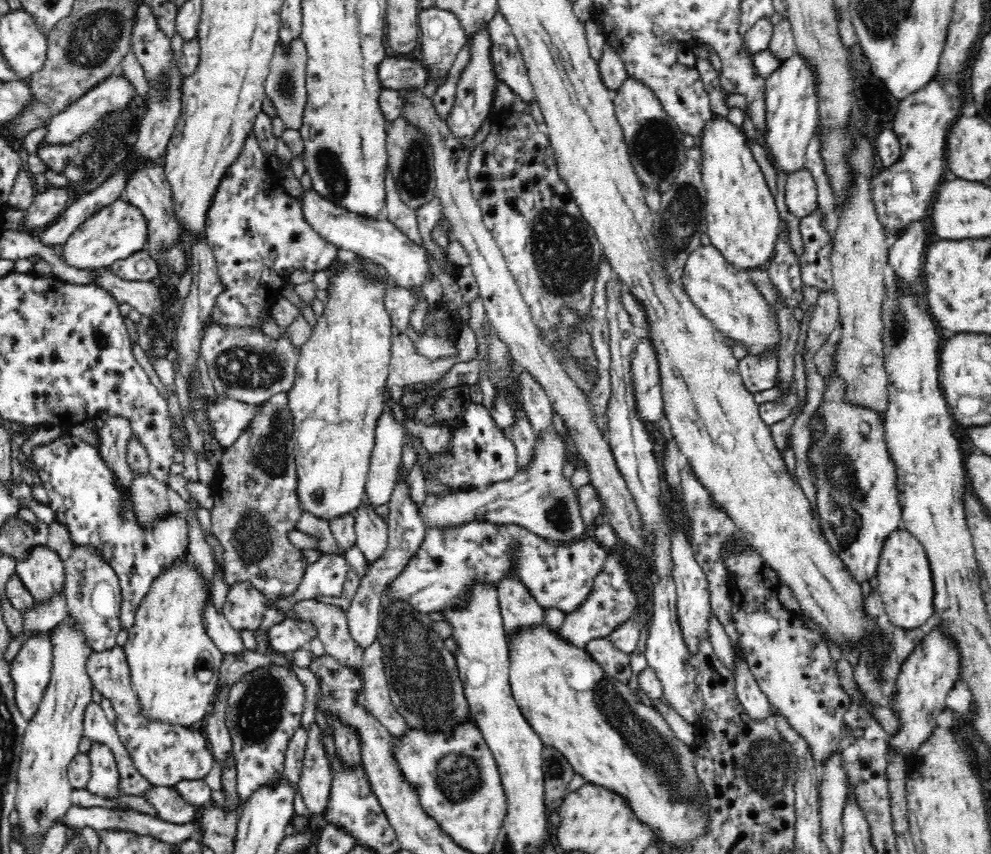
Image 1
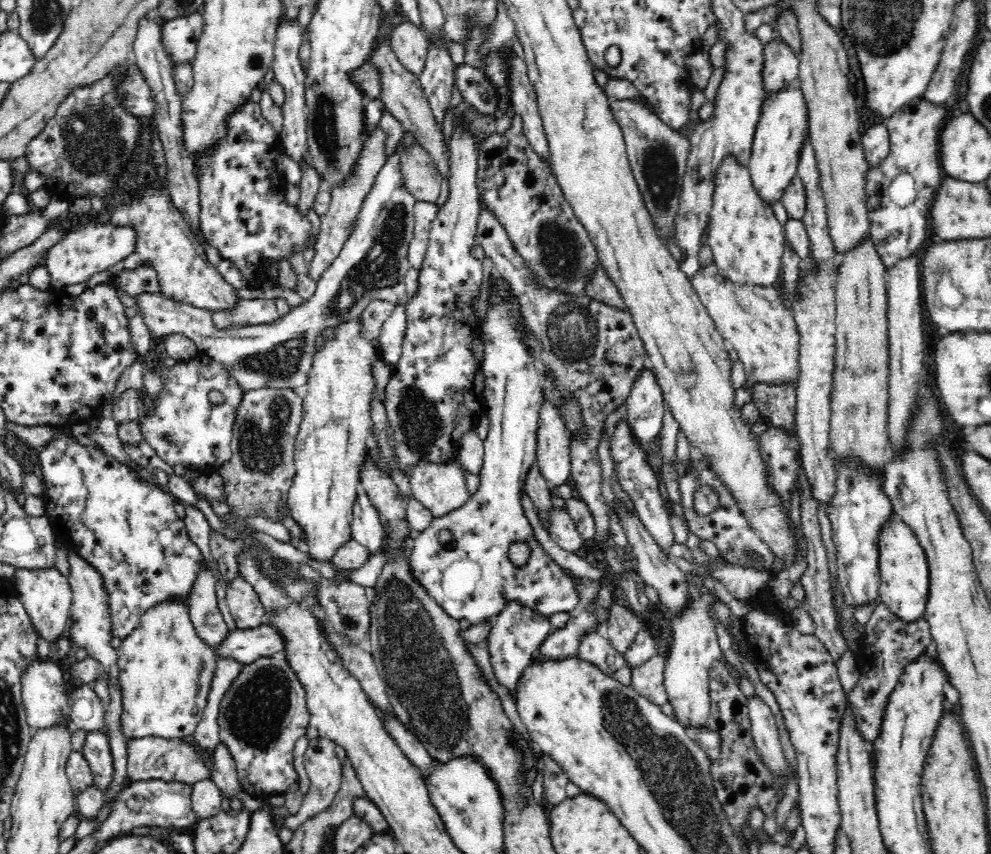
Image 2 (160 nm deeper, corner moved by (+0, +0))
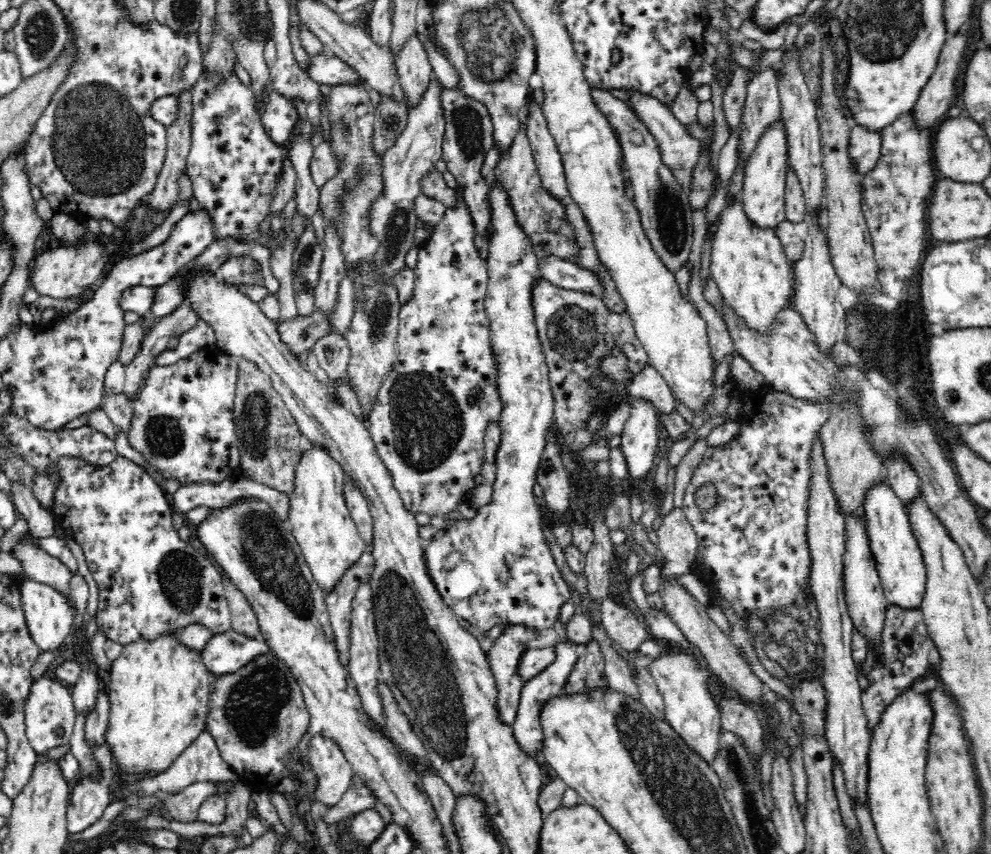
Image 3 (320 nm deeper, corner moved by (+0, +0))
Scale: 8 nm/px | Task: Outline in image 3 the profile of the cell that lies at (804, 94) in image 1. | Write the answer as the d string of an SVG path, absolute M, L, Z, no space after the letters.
M782 115L768 128L762 131L758 142L745 164L743 188L741 190L744 210L749 214L751 222L762 228L777 228L785 220L785 190L786 174L790 170L789 139L786 135L787 127Z

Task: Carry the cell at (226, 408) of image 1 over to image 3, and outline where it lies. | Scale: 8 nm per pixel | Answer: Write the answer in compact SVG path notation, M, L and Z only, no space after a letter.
M209 346L166 366L154 366L133 400L130 446L150 464L162 483L174 478L180 485L240 478L237 430L233 406L238 386L237 358Z

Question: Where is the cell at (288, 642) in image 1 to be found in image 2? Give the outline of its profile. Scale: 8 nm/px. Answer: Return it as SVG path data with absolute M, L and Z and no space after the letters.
M265 622L254 629L231 630L216 654L248 664L262 657L283 655L287 643L283 633Z

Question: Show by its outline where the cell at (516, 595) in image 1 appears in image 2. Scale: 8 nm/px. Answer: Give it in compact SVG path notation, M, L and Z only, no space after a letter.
M510 600L504 608L491 619L492 630L488 641L490 662L499 684L510 691L512 699L516 698L515 682L522 669L534 658L546 638L553 632L549 617L538 613L530 606L523 606L521 600Z

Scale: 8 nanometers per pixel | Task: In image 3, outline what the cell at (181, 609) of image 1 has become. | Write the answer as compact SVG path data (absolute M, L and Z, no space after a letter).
M170 632L158 634L154 640L130 642L111 663L108 684L104 685L111 713L106 745L113 756L115 769L121 770L126 777L130 771L142 771L144 776L164 772L205 727L211 700L211 674L202 661L202 653L183 644L179 636L179 633Z

